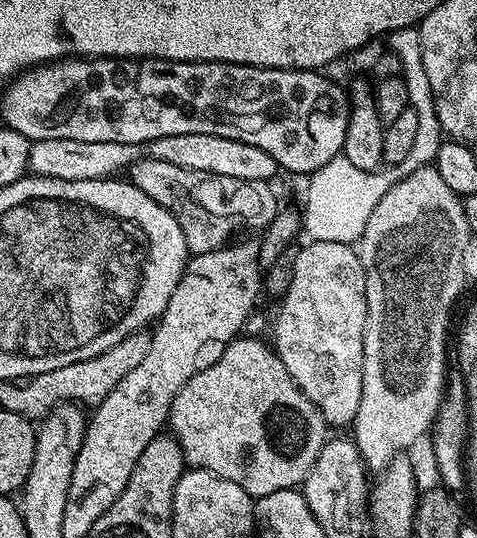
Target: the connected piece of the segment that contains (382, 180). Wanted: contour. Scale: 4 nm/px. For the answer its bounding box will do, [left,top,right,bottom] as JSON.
[301,26,443,244]

